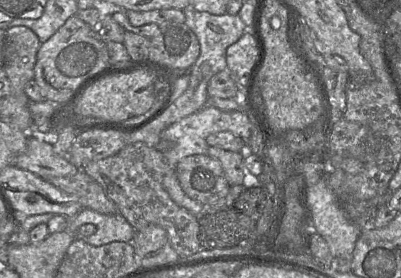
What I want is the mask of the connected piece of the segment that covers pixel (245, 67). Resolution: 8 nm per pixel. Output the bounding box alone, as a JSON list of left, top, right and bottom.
[226,30,257,89]

